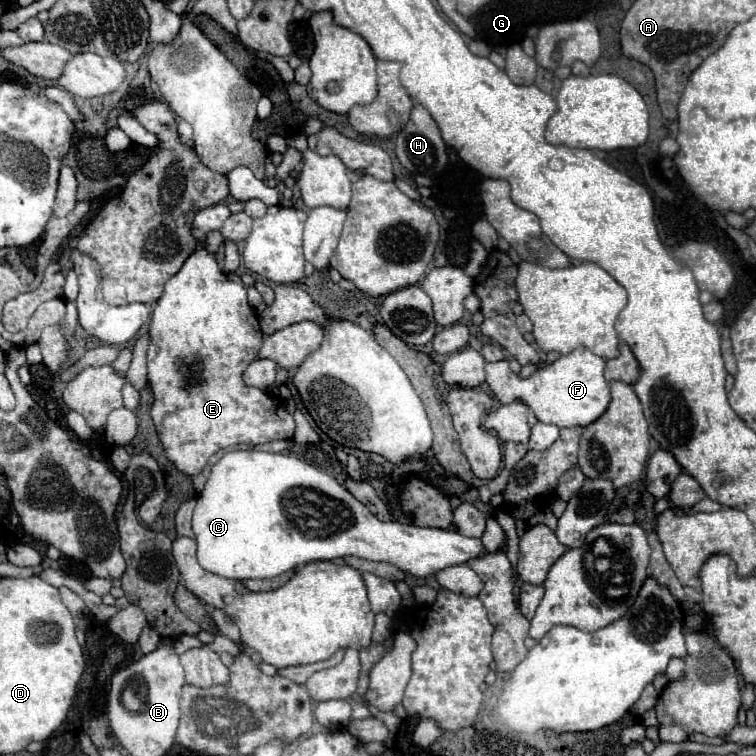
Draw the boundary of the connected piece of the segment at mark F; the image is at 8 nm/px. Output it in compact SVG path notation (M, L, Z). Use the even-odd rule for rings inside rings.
M577 348L567 356L561 356L553 364L547 364L535 372L529 380L519 380L515 372L511 372L507 360L485 364L487 384L495 392L501 404L509 404L515 398L521 398L531 406L539 422L555 424L559 428L575 428L593 424L609 406L611 392L609 382L603 376L605 360L593 354L587 348Z

